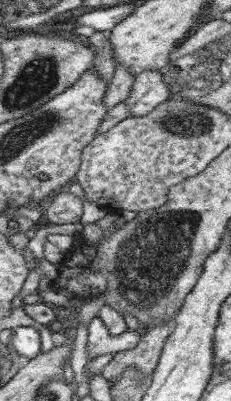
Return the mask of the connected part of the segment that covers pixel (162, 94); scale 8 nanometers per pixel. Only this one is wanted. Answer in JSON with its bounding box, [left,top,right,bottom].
[126,70,170,117]

